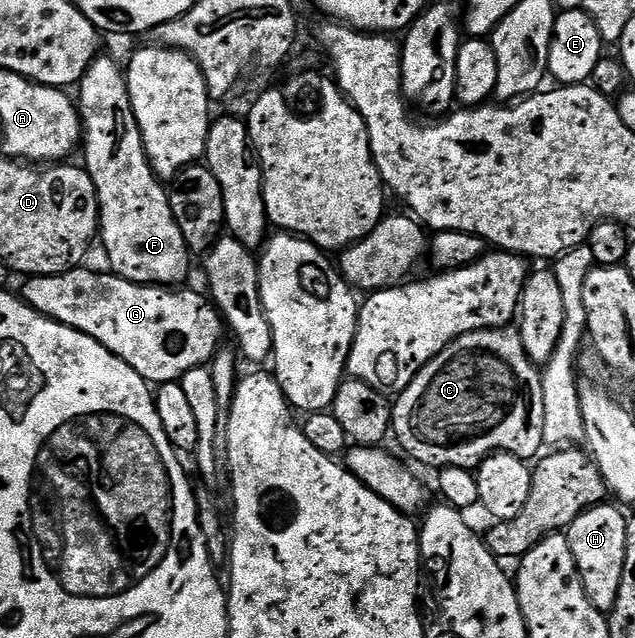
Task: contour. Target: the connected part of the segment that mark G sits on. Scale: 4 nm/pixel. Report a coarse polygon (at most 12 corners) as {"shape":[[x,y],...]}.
{"shape":[[88,267],[21,299],[152,386],[206,366],[225,322],[188,287]]}

